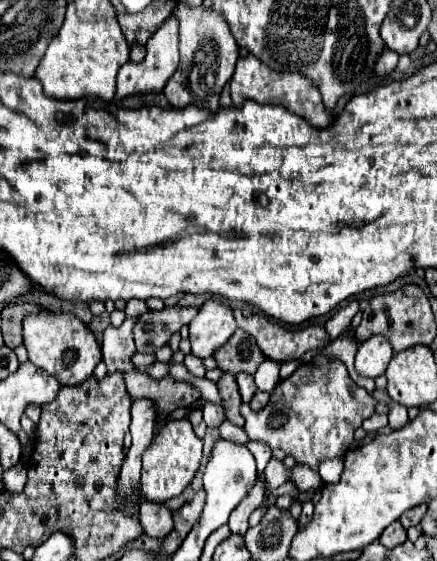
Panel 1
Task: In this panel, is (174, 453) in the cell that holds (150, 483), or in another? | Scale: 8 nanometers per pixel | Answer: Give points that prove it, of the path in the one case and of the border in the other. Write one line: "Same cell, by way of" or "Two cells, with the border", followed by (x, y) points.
Same cell, by way of (160, 470)

